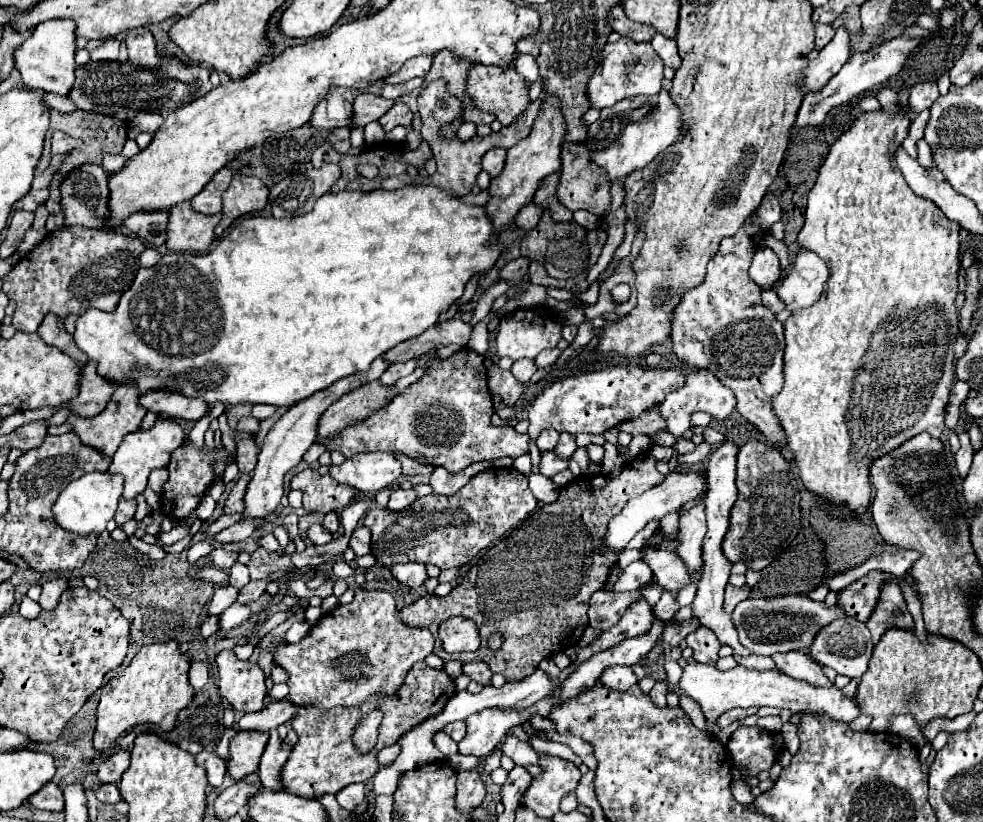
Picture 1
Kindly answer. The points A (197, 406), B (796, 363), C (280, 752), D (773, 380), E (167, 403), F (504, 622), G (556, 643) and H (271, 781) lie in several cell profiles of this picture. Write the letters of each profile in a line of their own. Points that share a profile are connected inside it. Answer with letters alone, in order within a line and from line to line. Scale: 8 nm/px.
A E
B
C H
D
F G

